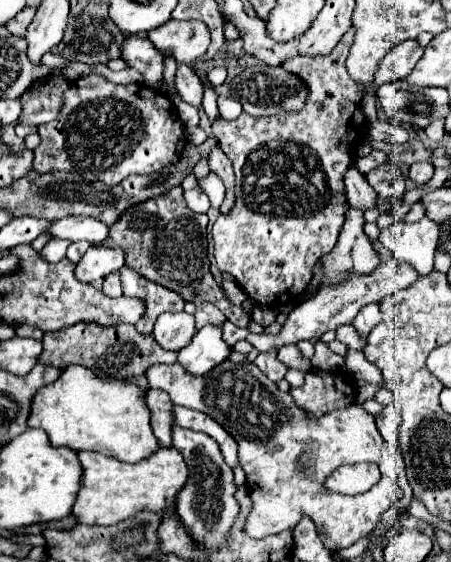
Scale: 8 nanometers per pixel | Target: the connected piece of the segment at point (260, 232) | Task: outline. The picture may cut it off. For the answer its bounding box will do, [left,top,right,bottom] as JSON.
[211,28,367,306]

